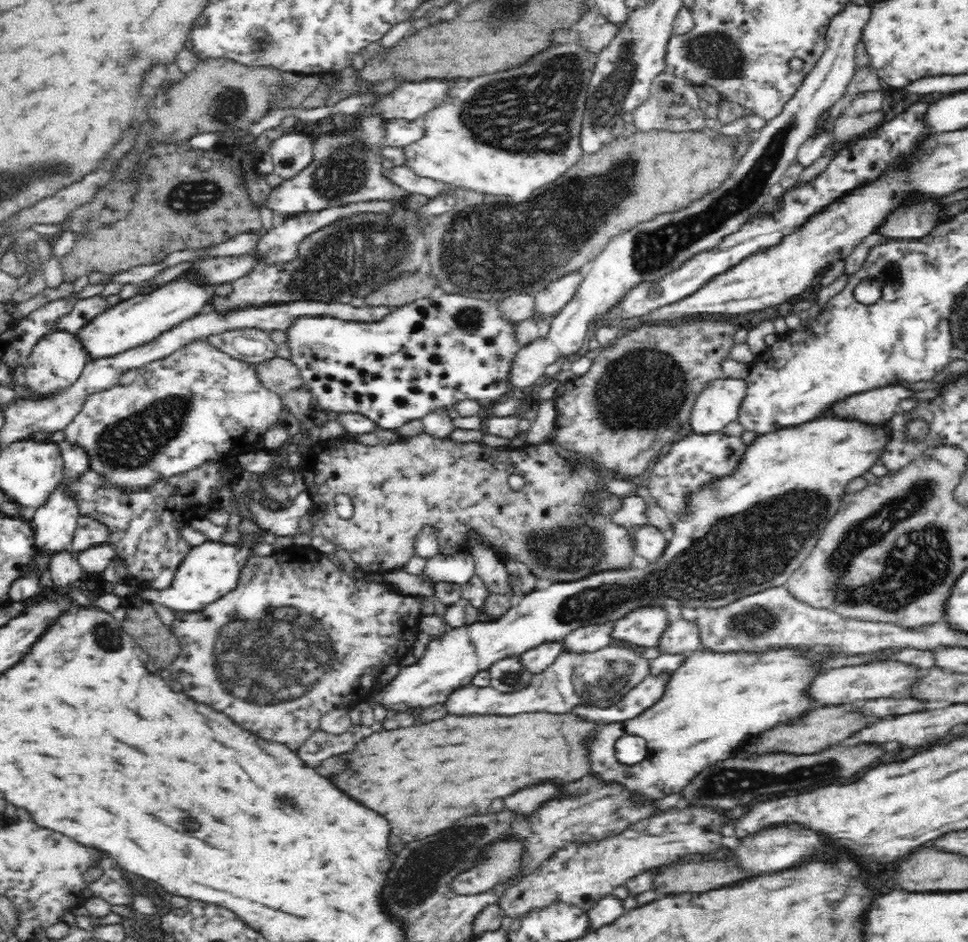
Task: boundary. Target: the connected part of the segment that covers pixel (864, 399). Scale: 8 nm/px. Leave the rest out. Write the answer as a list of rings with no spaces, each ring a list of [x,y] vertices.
[[[902,384],[886,385],[882,388],[850,394],[842,400],[836,400],[828,406],[824,416],[834,416],[841,419],[856,420],[868,425],[880,425],[899,409],[901,400],[910,398],[914,391]]]

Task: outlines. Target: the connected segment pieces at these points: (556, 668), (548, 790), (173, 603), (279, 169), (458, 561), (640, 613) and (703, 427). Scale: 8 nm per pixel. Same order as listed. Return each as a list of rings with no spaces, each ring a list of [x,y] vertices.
[[[608,645],[591,653],[560,653],[558,658],[541,674],[532,676],[528,687],[516,692],[500,692],[492,687],[477,688],[474,685],[456,688],[446,700],[446,710],[458,716],[470,714],[498,714],[514,716],[520,712],[570,713],[572,706],[608,706],[649,677],[649,660],[624,646]]]
[[[542,782],[542,784],[536,784],[536,786],[528,786],[528,788],[522,788],[510,796],[504,798],[504,808],[514,812],[514,814],[520,814],[520,816],[532,816],[544,802],[550,802],[554,800],[556,796],[562,796],[562,786],[556,786],[556,784],[548,784],[548,782]]]
[[[207,540],[199,545],[191,546],[188,554],[185,554],[184,560],[178,564],[168,588],[136,586],[135,593],[150,603],[166,606],[175,612],[192,613],[194,610],[202,610],[204,606],[222,598],[228,590],[232,590],[236,586],[240,568],[251,555],[248,547]]]
[[[287,133],[271,142],[269,153],[274,164],[273,173],[288,181],[312,162],[313,143],[300,133]]]
[[[462,550],[454,554],[444,554],[441,551],[427,558],[420,577],[435,586],[437,582],[455,582],[464,584],[475,574],[475,563],[471,552]]]
[[[638,607],[612,623],[610,638],[636,646],[653,647],[660,640],[669,621],[664,607]]]
[[[718,377],[708,382],[693,404],[689,418],[691,430],[696,434],[721,431],[738,418],[738,408],[746,393],[744,378]]]

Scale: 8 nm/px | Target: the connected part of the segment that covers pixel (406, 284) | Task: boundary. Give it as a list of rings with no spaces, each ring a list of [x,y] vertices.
[[[422,274],[402,275],[394,282],[386,284],[382,290],[376,290],[368,294],[364,300],[368,306],[396,306],[401,307],[416,299],[430,297],[437,293],[436,279],[434,277],[422,276]]]

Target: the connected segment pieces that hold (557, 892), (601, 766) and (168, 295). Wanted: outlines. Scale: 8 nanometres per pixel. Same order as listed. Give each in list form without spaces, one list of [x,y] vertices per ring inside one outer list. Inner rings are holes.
[[[680,807],[680,830],[664,830],[660,836],[640,834],[638,838],[616,836],[599,841],[581,841],[566,844],[556,850],[534,873],[525,875],[521,880],[504,890],[496,905],[505,922],[515,918],[527,917],[536,909],[546,909],[550,905],[574,906],[584,911],[590,910],[599,900],[607,897],[617,887],[639,874],[656,871],[660,866],[676,863],[680,856],[696,852],[713,852],[722,846],[722,826],[728,821],[715,810],[704,808]]]
[[[772,649],[763,653],[721,653],[721,652],[714,652],[714,651],[702,652],[698,650],[688,653],[686,654],[684,660],[680,662],[680,666],[678,666],[678,669],[669,675],[668,681],[665,683],[664,694],[661,695],[660,701],[656,702],[656,705],[648,706],[648,708],[646,708],[646,710],[644,710],[642,714],[638,714],[636,718],[632,718],[630,720],[624,720],[622,722],[614,722],[614,724],[604,724],[604,726],[600,726],[600,728],[598,728],[598,730],[596,730],[596,732],[594,732],[594,734],[592,734],[592,736],[590,736],[588,740],[586,740],[586,744],[588,744],[588,752],[590,752],[590,754],[588,754],[588,758],[590,758],[590,770],[592,770],[592,774],[594,774],[596,778],[600,778],[600,780],[604,780],[604,782],[618,782],[618,784],[622,784],[624,788],[621,788],[621,790],[626,791],[626,793],[630,793],[630,799],[632,799],[632,801],[640,801],[640,800],[659,801],[665,796],[668,796],[668,794],[676,794],[676,792],[680,792],[680,790],[682,790],[682,788],[684,788],[684,786],[686,786],[686,784],[688,784],[688,782],[690,782],[690,780],[692,780],[692,778],[694,778],[694,776],[696,776],[696,774],[698,774],[700,770],[704,770],[706,766],[712,766],[712,764],[714,762],[718,762],[718,760],[726,760],[726,758],[730,758],[730,756],[737,754],[737,751],[739,749],[738,744],[744,741],[744,738],[750,738],[752,734],[760,734],[760,732],[764,732],[764,730],[768,730],[768,728],[772,728],[772,726],[776,726],[778,722],[790,722],[790,720],[794,720],[794,718],[798,718],[800,714],[804,714],[806,710],[810,710],[810,706],[808,706],[808,704],[814,704],[814,706],[817,706],[816,703],[812,703],[809,696],[806,695],[806,688],[808,688],[808,686],[811,684],[811,681],[820,672],[824,672],[824,670],[819,670],[818,668],[820,667],[817,666],[817,663],[824,657],[828,657],[828,656],[816,656],[816,657],[812,657],[808,659],[808,657],[802,657],[800,653],[796,653],[796,651],[792,651],[792,649],[780,649],[780,650]],[[626,734],[636,734],[636,736],[642,736],[642,738],[646,740],[646,744],[648,744],[648,746],[646,746],[646,750],[648,750],[648,754],[646,754],[646,758],[644,758],[642,762],[638,762],[638,764],[634,764],[634,766],[626,766],[626,764],[622,764],[622,762],[618,762],[618,760],[614,758],[614,744],[616,744],[616,740],[618,740],[620,736],[626,736]]]
[[[180,277],[156,290],[108,306],[104,312],[96,314],[88,324],[84,324],[76,336],[90,359],[120,354],[130,348],[151,342],[161,333],[172,330],[178,323],[205,312],[205,303],[214,296],[206,291],[204,285],[194,283],[188,277]]]

